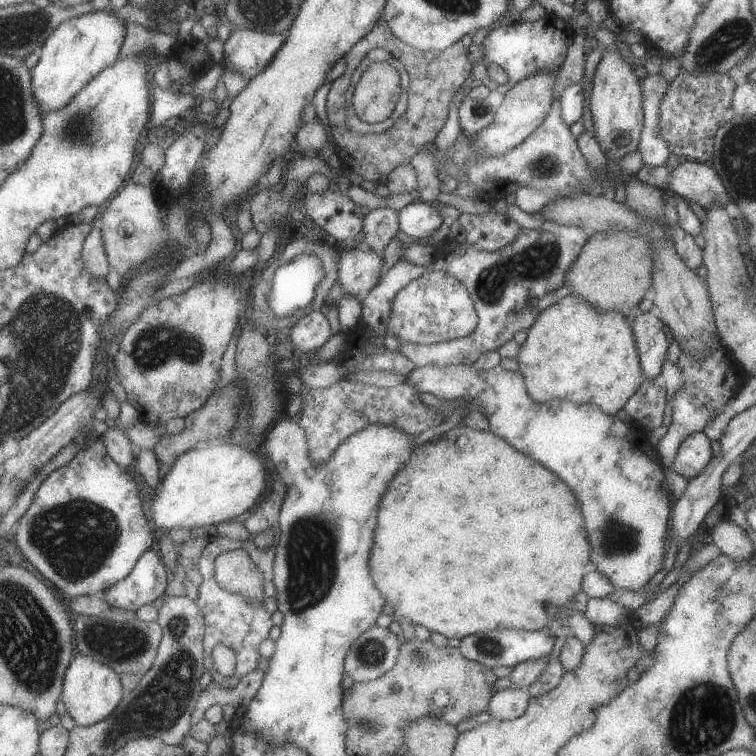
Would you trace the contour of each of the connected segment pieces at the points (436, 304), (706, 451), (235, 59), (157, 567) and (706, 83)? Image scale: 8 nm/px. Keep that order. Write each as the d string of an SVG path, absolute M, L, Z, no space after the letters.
M446 271L425 274L398 294L393 304L392 329L403 342L435 345L466 338L479 328L480 316L468 286Z
M704 432L688 435L688 438L680 443L678 452L674 454L673 470L680 476L684 476L688 482L694 480L696 475L700 474L708 466L708 462L714 458L711 443Z
M236 30L225 44L226 61L221 64L222 68L229 68L252 81L271 66L280 50L287 45L289 36L290 32L271 34Z
M151 549L133 574L105 592L109 604L120 609L140 611L144 606L161 603L170 587L169 569L160 550Z
M681 71L660 102L660 132L676 156L710 163L714 156L714 137L722 124L735 115L732 100L737 85L727 73L688 73Z

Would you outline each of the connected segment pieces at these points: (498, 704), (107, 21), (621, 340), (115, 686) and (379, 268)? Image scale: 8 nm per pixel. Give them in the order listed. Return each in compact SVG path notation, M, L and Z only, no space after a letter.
M504 689L492 699L490 714L493 720L516 720L530 708L532 696L528 689Z
M112 5L64 22L43 47L43 59L33 71L35 94L44 116L69 106L94 78L122 56L128 36L128 20L113 12Z
M567 295L566 297L555 301L555 303L551 304L545 311L542 311L542 316L540 316L536 326L529 330L529 337L521 346L521 352L518 357L520 370L523 372L524 376L526 376L528 382L528 390L532 394L532 398L536 398L536 402L552 402L552 398L568 398L571 399L572 402L580 404L596 404L596 406L600 406L600 410L604 410L612 416L623 411L624 405L628 402L628 399L638 390L638 388L640 388L642 381L645 379L640 364L638 348L636 346L636 338L634 338L632 323L629 319L626 318L622 312L603 312L602 310L599 310L598 307L592 306L587 299L578 298L578 296L574 295Z
M78 652L68 670L63 697L68 712L78 725L90 727L103 722L119 710L125 697L123 677L112 666Z
M341 243L338 246L341 253L338 282L343 287L344 294L364 299L389 272L385 258L372 248L364 252L357 247L345 248Z

